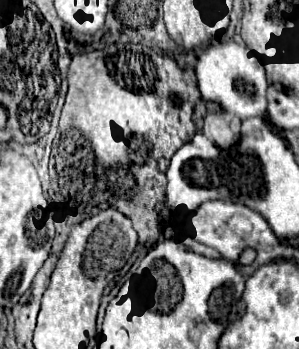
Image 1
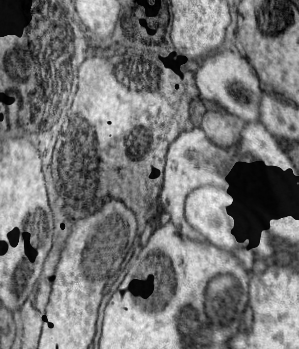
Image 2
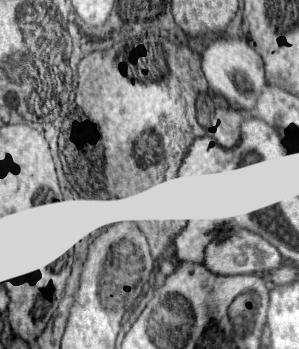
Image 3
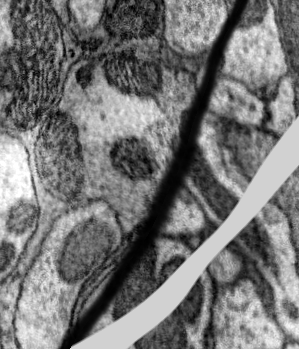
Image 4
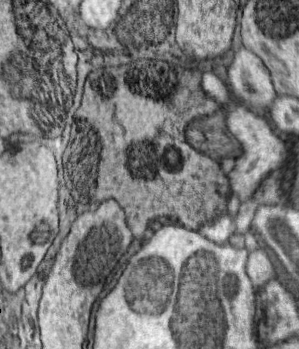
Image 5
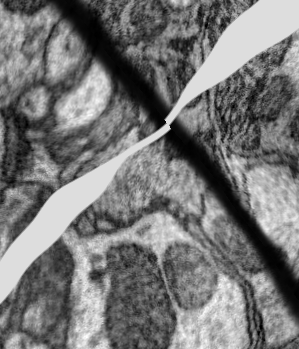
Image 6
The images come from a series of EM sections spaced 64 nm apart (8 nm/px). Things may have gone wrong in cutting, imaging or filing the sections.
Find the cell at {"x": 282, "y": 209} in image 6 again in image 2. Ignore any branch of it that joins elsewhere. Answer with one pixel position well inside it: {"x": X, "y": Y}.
{"x": 6, "y": 222}

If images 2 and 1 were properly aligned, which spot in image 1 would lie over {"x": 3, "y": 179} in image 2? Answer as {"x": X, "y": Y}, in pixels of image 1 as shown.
{"x": 2, "y": 183}

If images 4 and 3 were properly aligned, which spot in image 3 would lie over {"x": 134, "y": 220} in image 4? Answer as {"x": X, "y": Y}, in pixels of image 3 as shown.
{"x": 158, "y": 238}

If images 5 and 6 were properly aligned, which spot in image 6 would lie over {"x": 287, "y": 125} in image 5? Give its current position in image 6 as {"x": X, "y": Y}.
{"x": 31, "y": 114}

